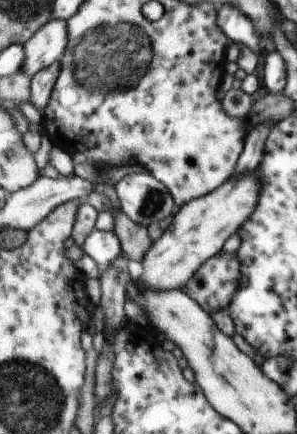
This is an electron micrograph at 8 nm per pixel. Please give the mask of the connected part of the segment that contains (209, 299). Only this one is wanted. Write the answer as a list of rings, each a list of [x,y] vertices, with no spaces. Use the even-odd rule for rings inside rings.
[[[235,254],[211,256],[181,289],[209,314],[227,309],[242,284],[240,263]]]

